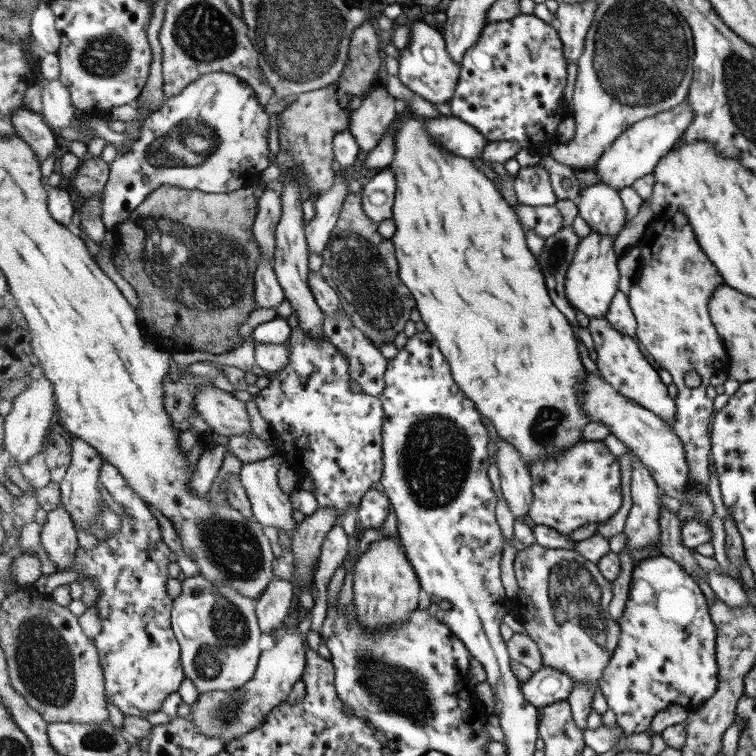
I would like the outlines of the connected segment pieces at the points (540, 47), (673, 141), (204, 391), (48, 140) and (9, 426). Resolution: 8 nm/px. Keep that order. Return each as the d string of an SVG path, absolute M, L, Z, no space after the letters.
M531 15L491 22L483 29L481 39L469 48L462 62L461 75L452 100L452 116L473 125L489 142L517 141L530 152L541 154L545 146L557 144L557 128L569 117L563 92L567 86L567 56L556 24L547 24Z
M682 103L672 110L661 112L656 116L641 120L624 132L615 142L614 146L608 148L602 156L598 166L592 170L599 176L599 183L609 184L611 188L620 191L627 186L633 186L639 178L654 173L659 161L679 142L679 140L690 130L694 123L694 114L691 106Z
M200 386L195 402L198 412L217 435L239 436L253 432L245 401L215 386Z
M26 109L17 110L13 116L13 125L18 136L36 150L41 164L57 148L55 130L47 124L43 114Z
M40 374L38 379L34 379L23 392L15 397L10 412L4 418L6 460L22 466L22 464L32 462L34 457L44 452L51 422L55 418L55 404L54 385L45 374Z

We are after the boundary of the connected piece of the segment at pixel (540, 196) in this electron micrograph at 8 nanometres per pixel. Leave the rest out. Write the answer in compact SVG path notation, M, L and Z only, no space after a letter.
M542 162L520 168L516 174L515 192L520 202L527 206L555 205L558 201L551 175Z

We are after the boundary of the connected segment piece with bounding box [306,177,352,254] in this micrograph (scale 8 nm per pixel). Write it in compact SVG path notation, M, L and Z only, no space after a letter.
M345 177L335 180L335 187L325 194L319 195L316 202L317 212L315 218L306 226L306 239L309 243L310 252L321 254L328 246L331 232L338 223L343 203L349 196L349 180Z

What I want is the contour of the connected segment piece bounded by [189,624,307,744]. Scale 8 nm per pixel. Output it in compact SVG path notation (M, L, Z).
M297 624L285 627L282 632L282 638L277 640L275 646L262 653L258 671L249 683L232 691L214 690L199 693L191 704L189 714L190 720L196 724L198 730L207 736L224 738L230 744L236 738L241 738L260 727L268 720L276 706L285 704L285 700L293 692L293 686L304 676L307 657Z

